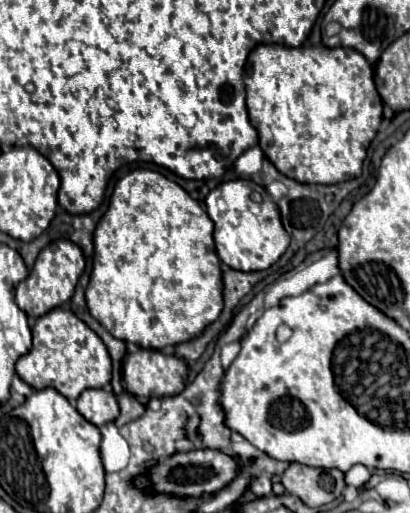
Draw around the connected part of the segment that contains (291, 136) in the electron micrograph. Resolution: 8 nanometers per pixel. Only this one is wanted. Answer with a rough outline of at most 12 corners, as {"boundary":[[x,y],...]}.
{"boundary":[[261,44],[249,122],[281,174],[361,176],[383,114],[349,48]]}

